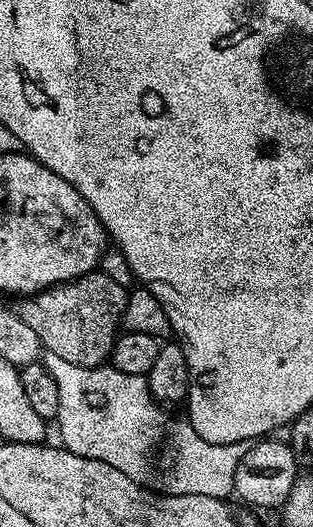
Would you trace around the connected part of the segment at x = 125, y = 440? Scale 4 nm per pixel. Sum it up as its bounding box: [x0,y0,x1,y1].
[44,352,251,498]

